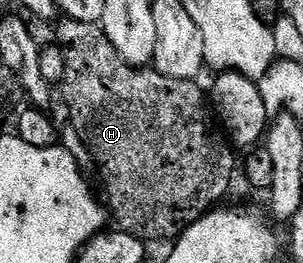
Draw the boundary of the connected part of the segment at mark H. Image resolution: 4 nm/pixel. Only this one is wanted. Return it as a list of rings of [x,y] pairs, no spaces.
[[[61,17],[58,22],[58,33],[58,45],[66,56],[66,76],[58,86],[59,89],[64,89],[64,102],[69,106],[68,118],[72,121],[69,122],[71,129],[78,132],[78,136],[84,141],[84,147],[88,149],[89,159],[94,163],[94,166],[96,162],[97,168],[100,169],[100,178],[104,181],[105,192],[108,193],[106,206],[110,211],[111,221],[113,218],[116,221],[113,223],[119,229],[125,230],[130,236],[141,238],[146,244],[160,242],[163,238],[169,238],[169,240],[179,238],[185,228],[193,226],[203,214],[209,213],[213,208],[219,207],[223,203],[220,201],[227,196],[228,189],[232,186],[232,173],[235,170],[237,173],[238,170],[238,158],[236,162],[235,156],[232,155],[233,147],[230,145],[229,139],[221,133],[214,121],[214,114],[210,109],[206,90],[204,92],[203,88],[199,86],[201,83],[196,80],[174,80],[162,76],[155,68],[133,68],[129,66],[127,62],[122,60],[122,56],[118,56],[114,44],[110,44],[110,40],[104,35],[103,25]]]

